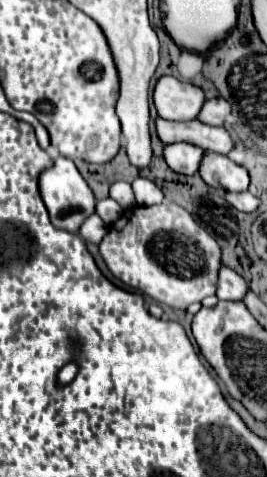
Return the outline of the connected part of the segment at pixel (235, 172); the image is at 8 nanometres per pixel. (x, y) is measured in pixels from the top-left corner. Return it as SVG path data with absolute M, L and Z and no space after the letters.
M204 153L202 165L200 165L200 177L210 187L222 187L230 193L244 193L250 185L250 175L244 167L236 165L224 155L216 153Z

